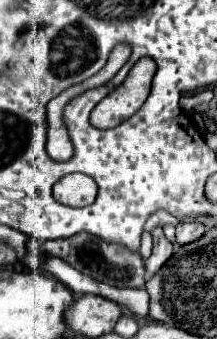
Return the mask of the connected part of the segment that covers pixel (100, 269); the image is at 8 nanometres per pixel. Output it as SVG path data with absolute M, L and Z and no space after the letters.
M74 235L68 239L56 239L56 241L34 241L28 239L28 255L21 259L24 266L31 270L38 269L36 263L36 251L44 251L48 255L60 257L66 263L70 263L74 269L78 269L84 275L90 275L96 281L104 281L114 287L144 287L146 283L146 271L144 271L144 261L138 253L128 251L122 245L112 245L112 243L100 243L100 239L92 239L90 235Z

